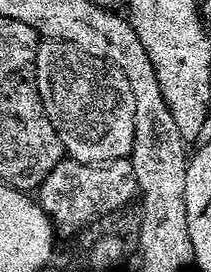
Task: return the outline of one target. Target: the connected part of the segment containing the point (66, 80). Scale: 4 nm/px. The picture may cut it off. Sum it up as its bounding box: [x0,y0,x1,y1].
[35,39,135,165]

